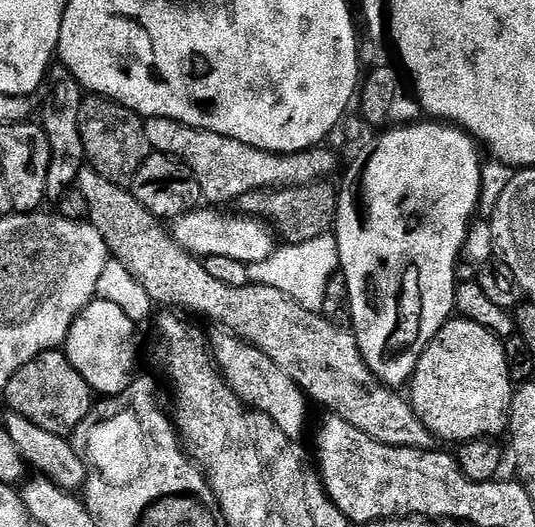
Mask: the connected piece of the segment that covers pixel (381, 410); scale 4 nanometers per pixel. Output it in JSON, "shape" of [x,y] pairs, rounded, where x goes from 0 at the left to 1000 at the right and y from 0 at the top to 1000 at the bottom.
{"shape":[[[164,313],[148,326],[146,362],[157,389],[163,391],[161,414],[181,435],[181,442],[189,442],[206,490],[234,503],[234,510],[241,510],[241,518],[249,518],[249,526],[264,533],[264,543],[271,546],[271,556],[279,556],[284,577],[297,581],[299,575],[305,581],[299,584],[305,586],[351,590],[342,592],[351,600],[381,598],[383,603],[411,613],[419,630],[441,636],[460,651],[471,651],[480,662],[488,662],[488,670],[495,670],[495,677],[510,685],[510,693],[540,708],[553,731],[564,742],[572,742],[576,759],[589,763],[591,757],[600,770],[613,772],[613,782],[652,799],[652,806],[675,814],[675,822],[697,829],[697,837],[729,848],[798,852],[807,846],[809,827],[804,814],[779,791],[766,763],[755,751],[753,757],[746,751],[744,740],[725,734],[692,704],[654,626],[619,617],[602,596],[570,586],[555,571],[548,571],[548,564],[525,556],[525,548],[473,535],[462,537],[454,546],[443,546],[406,533],[383,512],[379,491],[355,484],[344,469],[336,469],[321,444],[305,435],[307,425],[279,406],[271,389],[264,389],[264,381],[256,381],[256,374],[247,370],[236,353],[200,342]]]}

